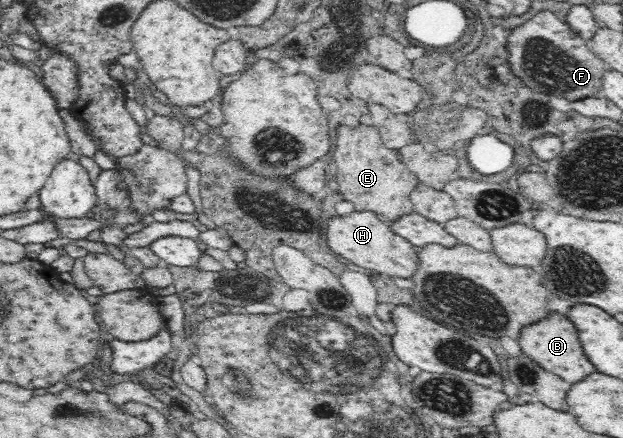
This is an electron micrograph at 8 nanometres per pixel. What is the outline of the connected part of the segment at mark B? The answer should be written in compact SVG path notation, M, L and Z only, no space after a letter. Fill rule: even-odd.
M551 313L547 319L525 327L525 331L521 331L519 343L521 343L521 349L529 357L533 357L533 360L541 363L541 367L547 369L547 371L553 371L555 375L563 377L569 383L577 383L577 381L585 379L585 375L595 371L593 363L587 359L587 355L583 351L577 327L567 315Z

